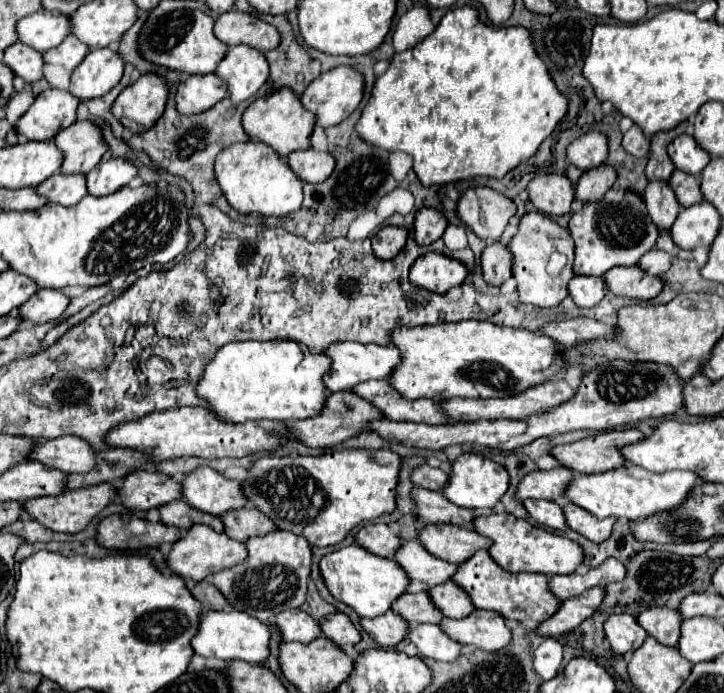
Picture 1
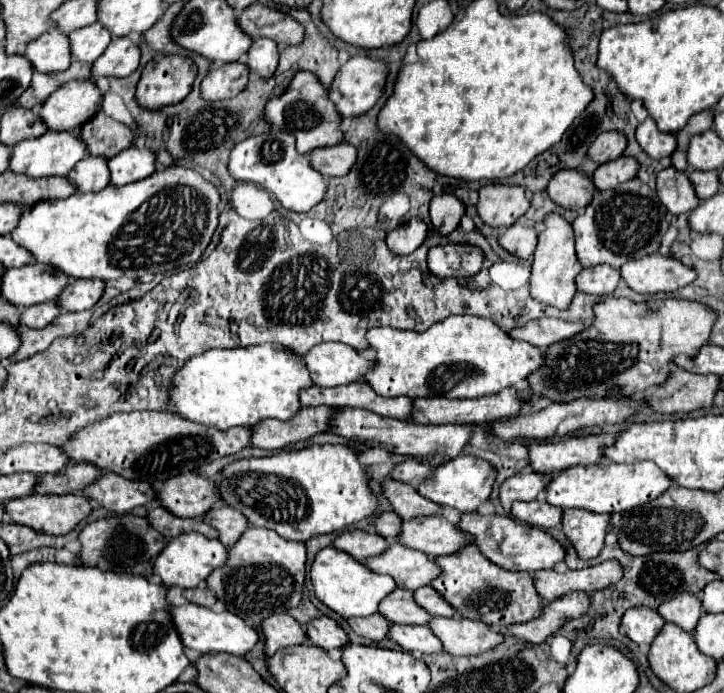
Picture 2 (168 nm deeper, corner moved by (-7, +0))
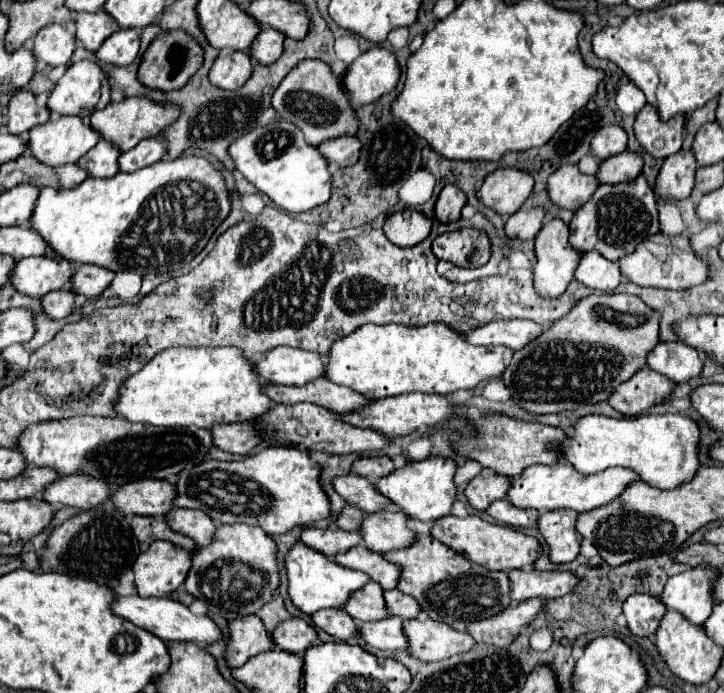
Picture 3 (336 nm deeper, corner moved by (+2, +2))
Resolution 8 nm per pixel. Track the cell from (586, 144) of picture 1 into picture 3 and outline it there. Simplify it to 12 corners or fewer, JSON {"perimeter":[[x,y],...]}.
{"perimeter":[[603,126],[591,140],[593,156],[605,160],[627,148],[621,126]]}

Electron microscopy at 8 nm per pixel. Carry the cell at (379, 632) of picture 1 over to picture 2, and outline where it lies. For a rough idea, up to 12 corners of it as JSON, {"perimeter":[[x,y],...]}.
{"perimeter":[[380,614],[346,618],[354,634],[374,642],[386,638],[390,626]]}

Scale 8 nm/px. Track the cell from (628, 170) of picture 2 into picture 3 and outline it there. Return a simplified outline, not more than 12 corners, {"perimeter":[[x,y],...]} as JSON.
{"perimeter":[[621,152],[601,162],[601,184],[631,182],[641,174],[643,158]]}

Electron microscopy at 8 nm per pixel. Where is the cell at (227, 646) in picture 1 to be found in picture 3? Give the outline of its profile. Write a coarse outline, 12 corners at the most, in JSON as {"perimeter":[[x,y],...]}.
{"perimeter":[[119,596],[113,612],[163,642],[209,646],[209,616],[165,598]]}

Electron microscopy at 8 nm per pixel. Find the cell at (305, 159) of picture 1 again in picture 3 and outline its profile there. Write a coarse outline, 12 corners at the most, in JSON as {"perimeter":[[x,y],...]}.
{"perimeter":[[355,136],[319,144],[331,166],[351,166],[359,160],[361,142]]}

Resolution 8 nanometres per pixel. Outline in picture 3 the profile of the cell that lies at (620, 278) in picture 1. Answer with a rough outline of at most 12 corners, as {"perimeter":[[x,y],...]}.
{"perimeter":[[649,236],[619,262],[637,286],[685,290],[707,264],[689,238]]}

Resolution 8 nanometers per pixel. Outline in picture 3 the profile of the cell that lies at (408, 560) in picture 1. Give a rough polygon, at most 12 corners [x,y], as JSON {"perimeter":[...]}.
{"perimeter":[[355,546],[335,562],[365,572],[385,590],[395,588],[401,564]]}

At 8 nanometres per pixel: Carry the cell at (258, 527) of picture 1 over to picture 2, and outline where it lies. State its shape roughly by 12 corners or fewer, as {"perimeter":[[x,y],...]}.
{"perimeter":[[214,506],[202,518],[220,532],[226,548],[248,528],[228,506]]}

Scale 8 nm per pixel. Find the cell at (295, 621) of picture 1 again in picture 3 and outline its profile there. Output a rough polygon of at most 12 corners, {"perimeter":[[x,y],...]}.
{"perimeter":[[255,614],[229,622],[227,660],[237,668],[273,648]]}

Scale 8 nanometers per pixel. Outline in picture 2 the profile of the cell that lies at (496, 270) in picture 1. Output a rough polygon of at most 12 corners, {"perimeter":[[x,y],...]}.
{"perimeter":[[514,222],[500,246],[526,260],[536,250],[536,230]]}

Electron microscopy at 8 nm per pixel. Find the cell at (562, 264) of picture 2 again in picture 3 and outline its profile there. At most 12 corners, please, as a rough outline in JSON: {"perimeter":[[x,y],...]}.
{"perimeter":[[549,220],[535,236],[533,286],[557,298],[573,280],[581,252],[569,228]]}

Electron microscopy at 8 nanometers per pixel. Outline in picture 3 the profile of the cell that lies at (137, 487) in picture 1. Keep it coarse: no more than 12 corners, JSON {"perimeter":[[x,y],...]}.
{"perimeter":[[77,474],[55,480],[43,500],[91,510],[113,492],[105,480]]}

